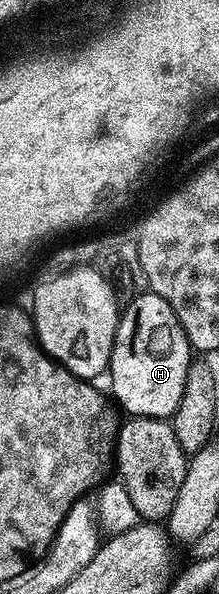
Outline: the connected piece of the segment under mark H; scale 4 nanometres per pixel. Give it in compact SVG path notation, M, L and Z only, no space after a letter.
M139 291L121 313L110 355L109 391L112 396L114 391L117 407L131 417L170 418L180 404L191 363L192 349L172 306L160 294Z

